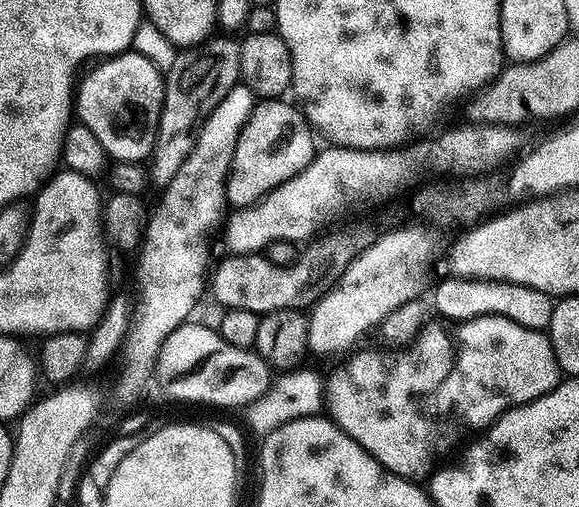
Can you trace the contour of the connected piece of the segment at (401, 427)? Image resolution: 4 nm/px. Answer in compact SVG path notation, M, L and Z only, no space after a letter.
M482 315L476 319L451 321L446 325L442 322L439 322L440 324L435 322L431 321L427 323L418 338L404 352L406 353L405 355L378 355L375 351L356 350L350 356L352 359L344 367L339 367L332 373L331 384L329 381L325 387L325 395L329 400L329 407L331 403L331 412L329 412L329 415L333 422L345 434L353 437L353 441L357 441L357 445L365 448L385 470L391 471L395 475L400 475L402 479L412 481L426 480L436 470L437 464L440 462L438 459L446 451L453 450L458 445L459 438L462 435L467 435L470 431L475 431L474 433L482 432L484 429L490 427L500 415L504 415L510 407L520 407L537 397L548 395L561 381L561 372L557 365L557 357L553 353L553 345L543 331L534 331L528 327L522 327L521 325L517 325L517 321L509 321L500 315Z

